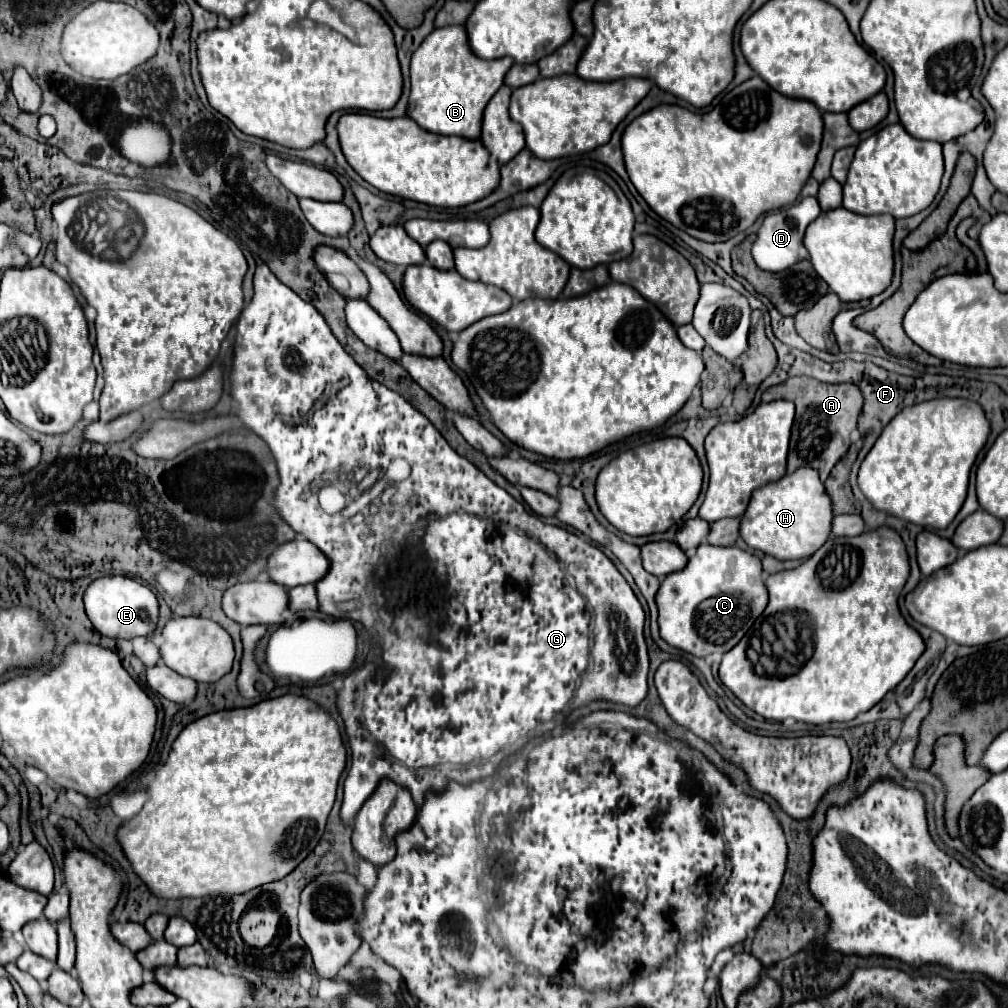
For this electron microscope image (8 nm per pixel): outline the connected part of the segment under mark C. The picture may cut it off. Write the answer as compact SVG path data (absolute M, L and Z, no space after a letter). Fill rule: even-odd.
M701 543L685 569L665 577L655 601L659 607L659 635L671 647L695 657L727 653L741 641L767 605L761 561L737 547Z

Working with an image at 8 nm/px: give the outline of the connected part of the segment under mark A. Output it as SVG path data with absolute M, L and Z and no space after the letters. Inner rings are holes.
M791 377L789 381L775 385L763 393L763 401L773 399L787 399L793 401L797 407L797 419L791 435L789 447L789 461L787 473L797 471L799 467L813 467L819 471L819 479L825 481L835 467L835 463L847 453L849 449L849 435L857 427L857 417L863 407L863 395L855 385L829 385L819 383L811 377ZM807 413L807 419L805 419Z

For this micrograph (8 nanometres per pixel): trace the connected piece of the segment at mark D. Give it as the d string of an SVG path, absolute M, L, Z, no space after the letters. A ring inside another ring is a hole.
M805 197L799 203L793 203L789 207L783 207L779 211L767 215L763 219L763 225L757 231L755 243L751 245L751 257L757 263L757 267L763 271L777 273L777 271L783 271L783 269L807 259L807 251L803 247L803 233L805 233L807 225L819 217L819 213L821 213L821 209L819 209L817 199Z

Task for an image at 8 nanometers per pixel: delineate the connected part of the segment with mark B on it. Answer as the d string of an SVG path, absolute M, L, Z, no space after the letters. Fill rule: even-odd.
M463 25L435 29L411 57L411 95L407 117L431 133L459 135L471 141L479 139L483 109L503 85L503 77L511 65L513 61L507 61L507 57L503 57L503 61L475 61L475 57L467 53Z

